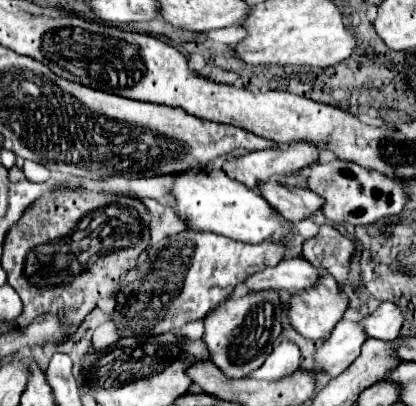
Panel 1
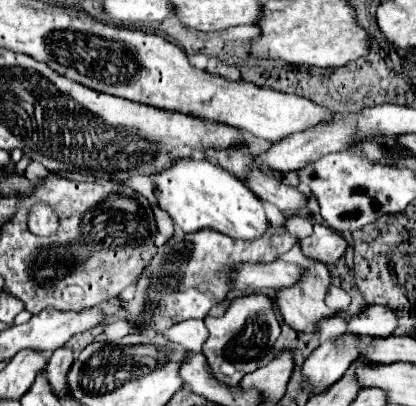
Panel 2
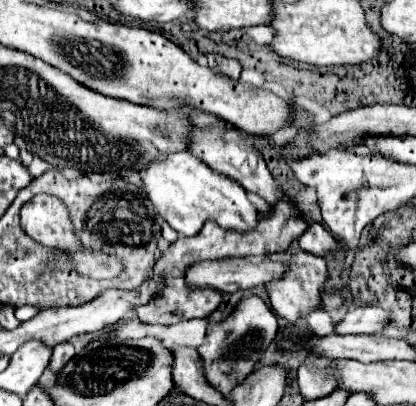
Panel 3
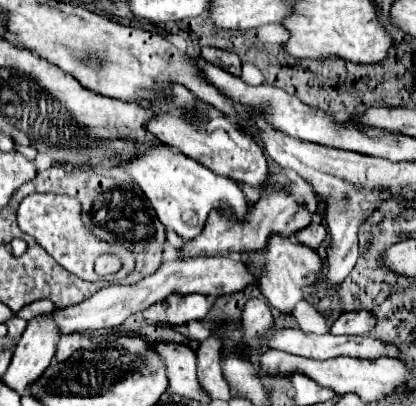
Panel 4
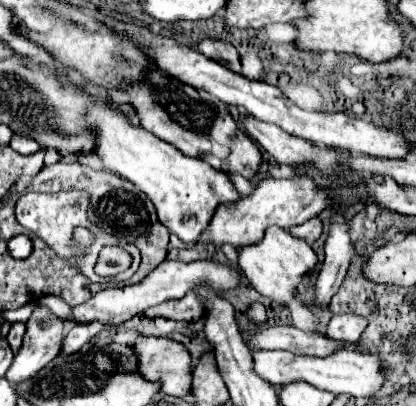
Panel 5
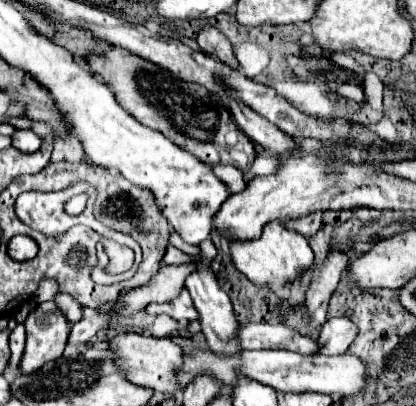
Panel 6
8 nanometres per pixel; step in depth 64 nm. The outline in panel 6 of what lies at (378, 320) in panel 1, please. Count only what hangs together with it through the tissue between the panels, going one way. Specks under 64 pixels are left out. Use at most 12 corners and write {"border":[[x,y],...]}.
{"border":[[348,318],[322,326],[318,354],[344,354],[358,328]]}

